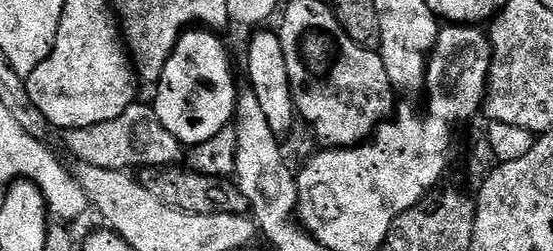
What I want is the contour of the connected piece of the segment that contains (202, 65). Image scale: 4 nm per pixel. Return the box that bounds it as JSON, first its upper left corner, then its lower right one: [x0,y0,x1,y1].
[151,29,239,145]

